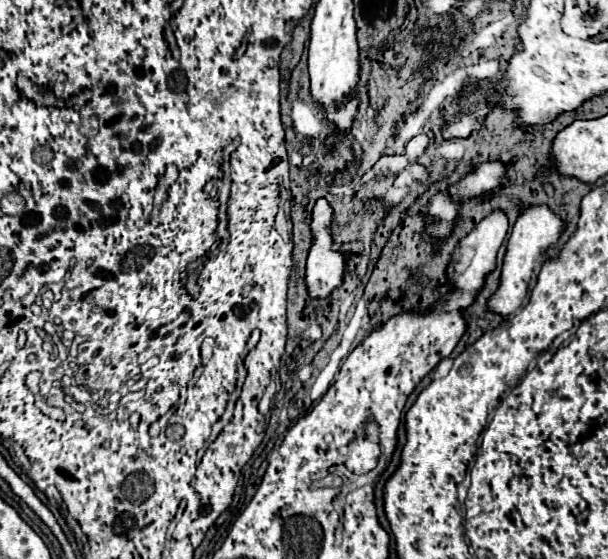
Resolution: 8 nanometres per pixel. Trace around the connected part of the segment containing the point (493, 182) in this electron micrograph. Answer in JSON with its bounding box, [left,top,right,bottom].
[446,160,504,196]

